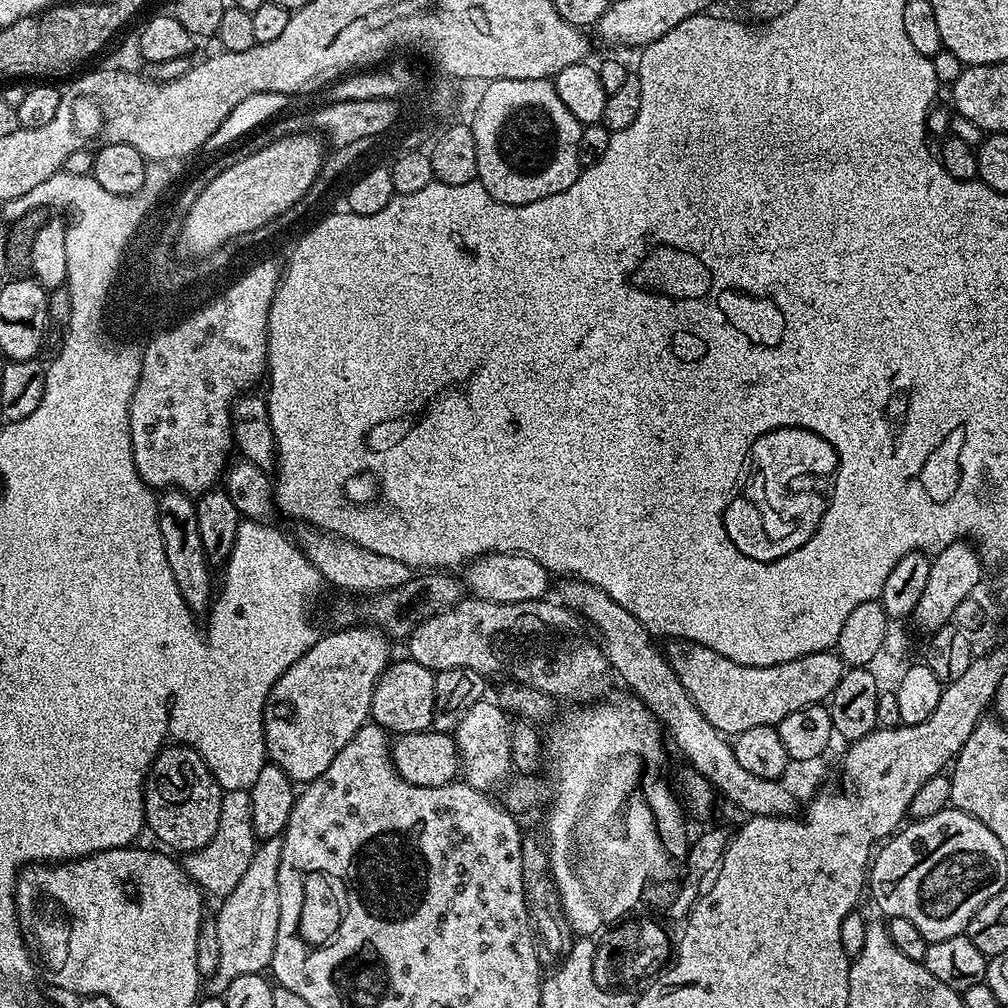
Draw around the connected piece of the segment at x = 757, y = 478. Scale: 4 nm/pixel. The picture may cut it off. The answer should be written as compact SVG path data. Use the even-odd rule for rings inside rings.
M776 428L758 437L750 460L760 464L760 469L753 474L744 492L748 512L744 512L740 494L733 495L724 509L726 534L742 554L755 560L777 560L798 550L798 546L812 537L818 522L822 522L826 496L815 488L816 468L832 474L840 460L830 442L805 428Z

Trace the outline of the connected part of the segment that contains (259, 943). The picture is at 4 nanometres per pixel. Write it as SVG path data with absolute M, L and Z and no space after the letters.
M279 838L257 843L254 858L250 858L250 866L246 866L246 874L242 874L232 893L219 901L220 909L214 921L218 934L218 970L214 977L217 989L227 988L228 983L242 974L263 973L272 963L274 938L278 938L278 858L282 858L282 842Z

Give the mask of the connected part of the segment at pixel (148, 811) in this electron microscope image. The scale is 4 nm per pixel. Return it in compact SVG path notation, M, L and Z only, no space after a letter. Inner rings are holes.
M172 742L161 748L144 777L144 822L147 831L152 831L165 844L161 844L165 849L180 852L176 854L196 852L214 838L223 801L220 783L212 776L204 759L185 744Z

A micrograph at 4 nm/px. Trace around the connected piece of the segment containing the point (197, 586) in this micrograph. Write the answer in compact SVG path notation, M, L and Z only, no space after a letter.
M165 488L156 501L156 513L160 515L162 550L166 550L166 562L170 562L170 574L174 574L174 582L184 599L184 607L193 614L207 613L214 596L214 580L212 584L212 572L198 530L196 500L177 488Z

